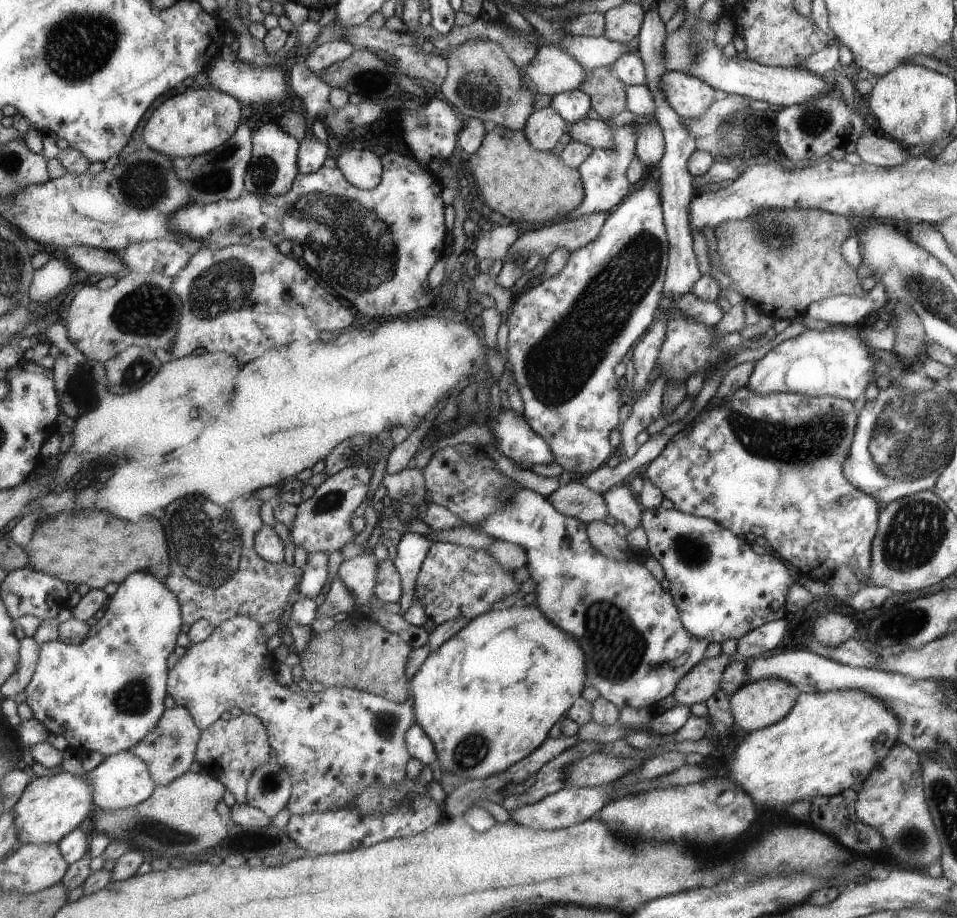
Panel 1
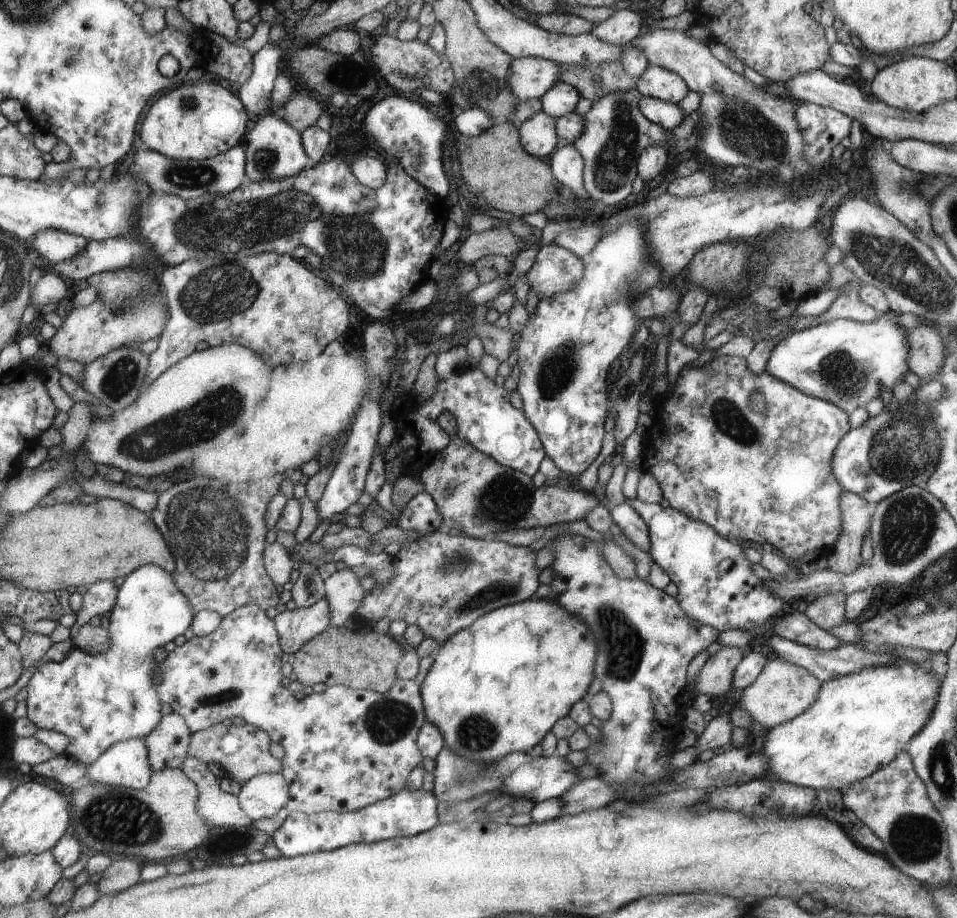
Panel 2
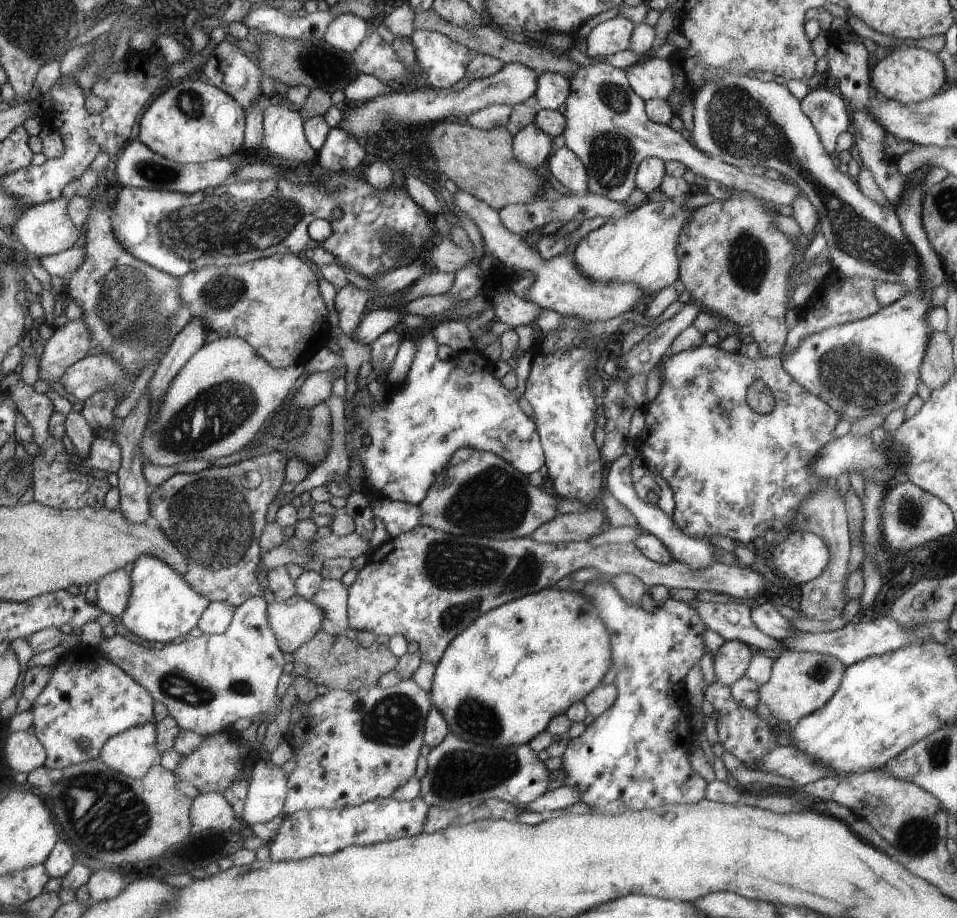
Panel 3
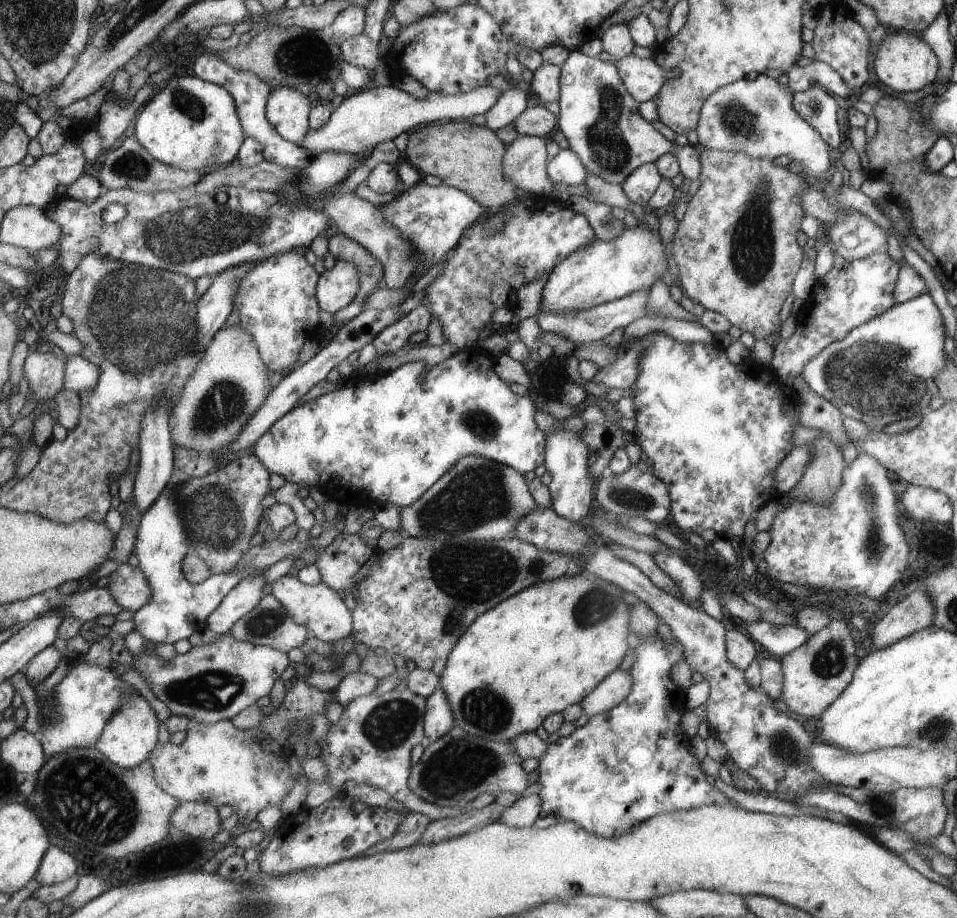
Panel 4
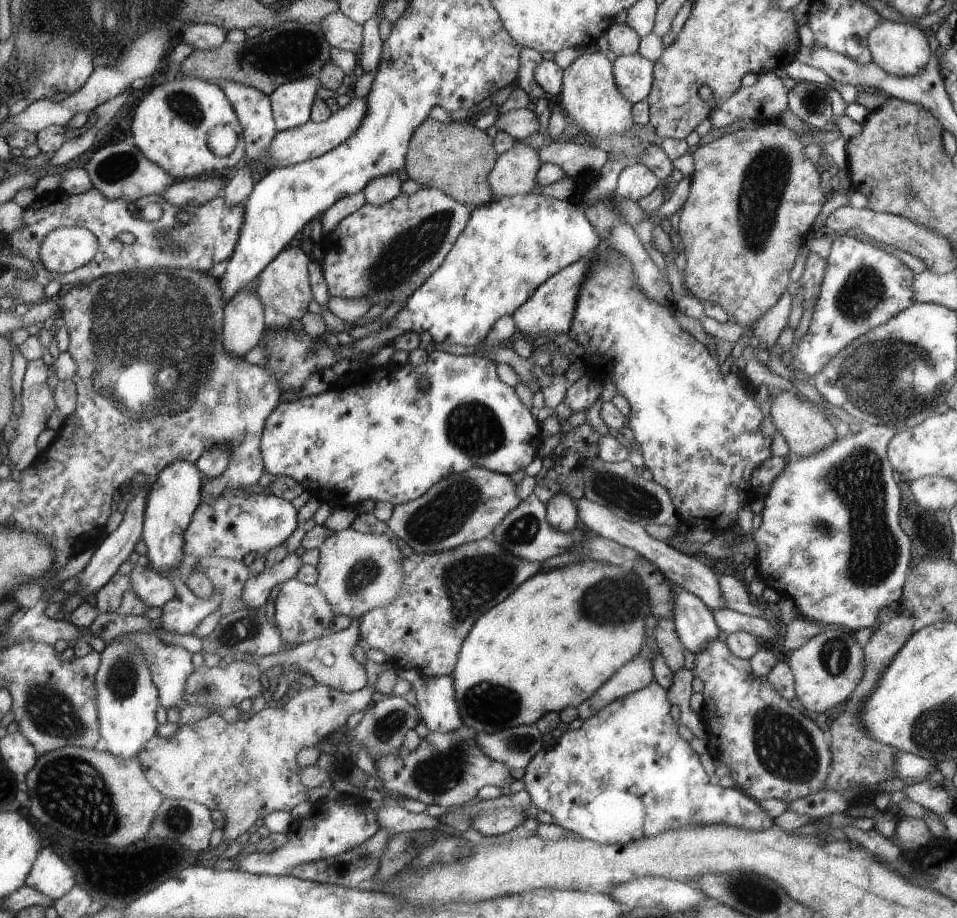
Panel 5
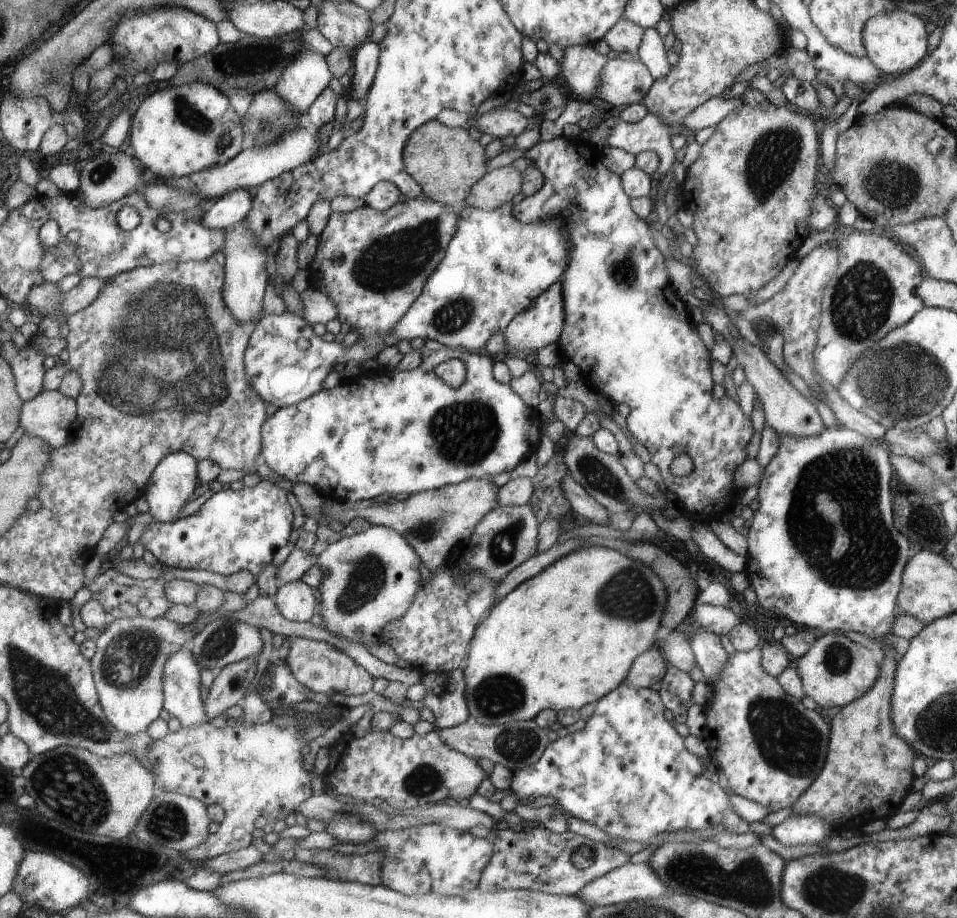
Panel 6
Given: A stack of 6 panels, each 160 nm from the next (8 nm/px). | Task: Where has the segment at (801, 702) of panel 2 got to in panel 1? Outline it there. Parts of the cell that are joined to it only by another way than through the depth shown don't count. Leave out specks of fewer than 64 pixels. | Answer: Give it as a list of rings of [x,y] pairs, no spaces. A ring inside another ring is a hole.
[[[765,677],[745,683],[728,698],[734,723],[747,733],[772,725],[787,716],[800,693],[792,683],[777,677]]]

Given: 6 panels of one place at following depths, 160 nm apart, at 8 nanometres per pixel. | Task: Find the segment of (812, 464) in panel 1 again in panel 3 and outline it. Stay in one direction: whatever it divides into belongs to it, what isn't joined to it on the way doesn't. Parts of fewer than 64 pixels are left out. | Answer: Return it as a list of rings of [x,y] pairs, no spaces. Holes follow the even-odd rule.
[[[716,345],[701,346],[680,351],[676,354],[669,355],[665,361],[659,365],[660,385],[659,391],[655,398],[642,406],[642,413],[644,414],[644,426],[639,434],[633,439],[633,446],[637,454],[640,456],[651,474],[658,474],[665,480],[671,489],[674,509],[672,517],[676,525],[690,537],[696,539],[708,539],[709,536],[727,536],[735,542],[744,546],[751,546],[751,538],[759,536],[764,530],[772,529],[769,532],[787,532],[787,525],[793,526],[791,520],[795,520],[795,516],[799,513],[800,506],[803,505],[805,497],[816,493],[816,490],[824,485],[820,478],[817,478],[811,470],[812,458],[819,453],[819,450],[825,446],[829,441],[835,438],[833,434],[833,427],[837,423],[837,414],[829,408],[829,406],[822,400],[809,394],[804,387],[791,378],[783,367],[781,358],[777,355],[765,357],[755,360],[747,360],[743,358],[737,351],[721,352],[721,349]],[[753,380],[761,380],[762,387],[766,387],[774,398],[774,408],[766,414],[755,413],[745,401],[745,391]]]

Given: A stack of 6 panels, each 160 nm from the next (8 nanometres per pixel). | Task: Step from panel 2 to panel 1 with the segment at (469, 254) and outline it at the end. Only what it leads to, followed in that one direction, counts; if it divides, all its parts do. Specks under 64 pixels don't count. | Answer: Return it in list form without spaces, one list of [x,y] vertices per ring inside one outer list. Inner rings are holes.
[[[609,212],[591,213],[566,222],[551,224],[549,227],[540,226],[536,229],[525,231],[511,243],[511,246],[508,248],[509,254],[519,254],[519,259],[523,261],[533,253],[539,254],[541,259],[546,258],[556,248],[564,248],[571,254],[578,248],[585,246],[588,242],[591,242],[599,234],[601,225],[605,222],[608,214]]]

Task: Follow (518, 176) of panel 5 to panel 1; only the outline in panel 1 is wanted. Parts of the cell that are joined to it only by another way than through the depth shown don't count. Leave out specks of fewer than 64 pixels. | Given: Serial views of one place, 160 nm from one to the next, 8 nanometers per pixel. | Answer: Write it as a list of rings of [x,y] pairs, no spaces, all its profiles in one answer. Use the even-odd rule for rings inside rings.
[[[547,106],[527,117],[523,131],[531,146],[540,151],[551,151],[565,132],[565,123],[557,112]]]

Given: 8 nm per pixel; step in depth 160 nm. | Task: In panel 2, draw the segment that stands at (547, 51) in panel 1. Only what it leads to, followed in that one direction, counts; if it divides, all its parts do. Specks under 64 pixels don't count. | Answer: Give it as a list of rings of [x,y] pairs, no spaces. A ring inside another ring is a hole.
[[[541,57],[513,59],[506,81],[519,101],[538,99],[556,80],[558,66]]]

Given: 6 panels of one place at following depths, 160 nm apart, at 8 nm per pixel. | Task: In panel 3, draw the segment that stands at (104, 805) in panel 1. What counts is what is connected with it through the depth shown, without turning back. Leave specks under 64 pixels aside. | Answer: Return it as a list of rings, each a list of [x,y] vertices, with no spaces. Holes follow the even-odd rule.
[[[147,721],[143,725],[134,726],[123,733],[114,734],[104,746],[101,759],[116,771],[121,771],[127,776],[143,778],[153,765],[161,762],[161,750],[158,748],[158,728],[156,722]]]

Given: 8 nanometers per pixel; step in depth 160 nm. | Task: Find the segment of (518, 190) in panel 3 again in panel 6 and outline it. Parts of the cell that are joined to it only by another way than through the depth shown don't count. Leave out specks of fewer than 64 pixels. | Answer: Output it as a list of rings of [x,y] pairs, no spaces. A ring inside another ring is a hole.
[[[436,118],[413,130],[403,148],[404,169],[419,184],[424,196],[441,205],[463,205],[471,188],[485,174],[484,147],[469,138],[465,127],[446,127]]]

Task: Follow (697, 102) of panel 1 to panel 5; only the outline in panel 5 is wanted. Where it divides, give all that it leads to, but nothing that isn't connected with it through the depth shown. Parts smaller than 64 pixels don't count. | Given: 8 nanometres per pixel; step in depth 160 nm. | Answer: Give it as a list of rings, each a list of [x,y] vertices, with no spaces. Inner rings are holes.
[[[638,53],[619,55],[614,59],[612,70],[616,86],[631,104],[648,96],[652,88],[653,69],[654,63]]]

